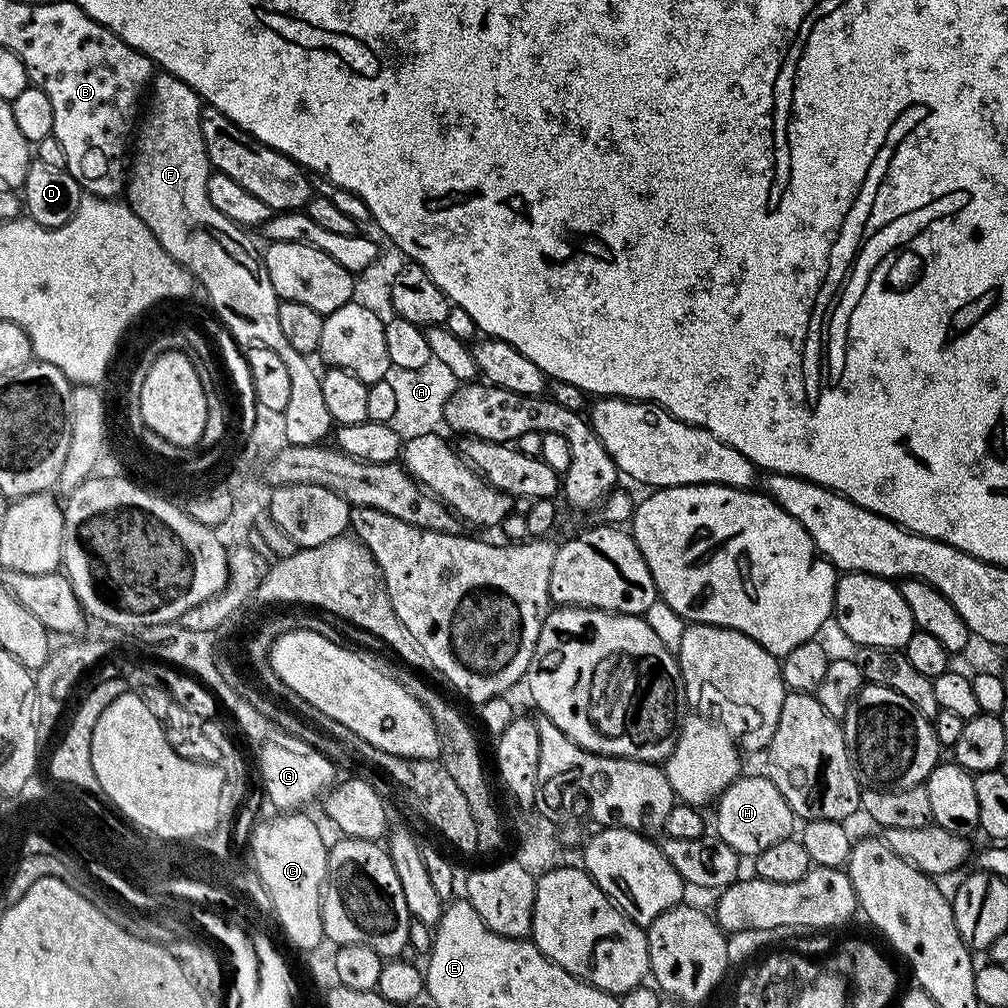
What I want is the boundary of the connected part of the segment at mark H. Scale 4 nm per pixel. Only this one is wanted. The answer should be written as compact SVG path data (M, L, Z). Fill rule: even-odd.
M741 775L732 781L731 786L721 792L715 801L716 828L715 835L726 842L726 846L734 846L741 857L754 858L762 850L774 846L774 842L782 842L793 835L794 817L786 798L778 794L778 786L769 780L767 775Z

